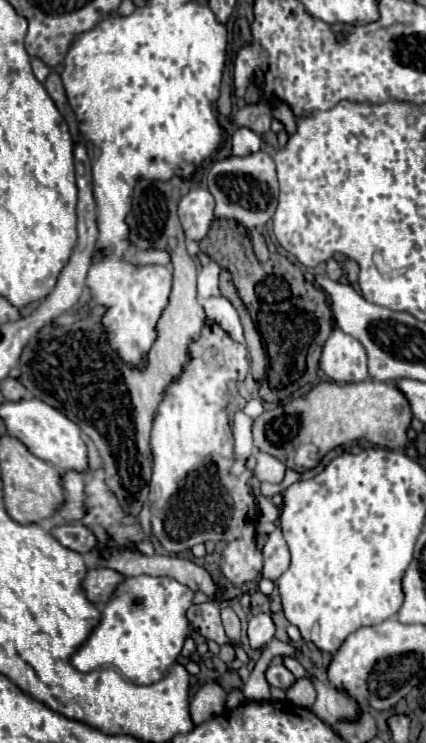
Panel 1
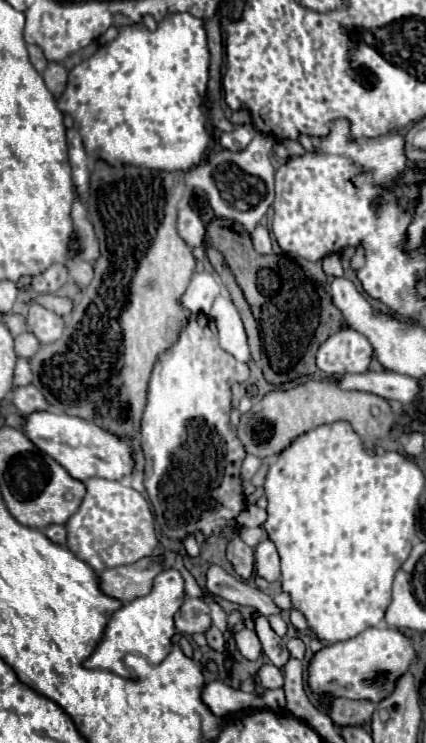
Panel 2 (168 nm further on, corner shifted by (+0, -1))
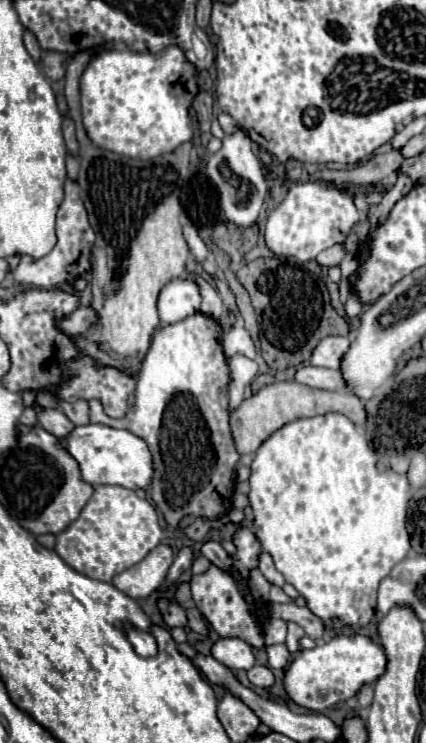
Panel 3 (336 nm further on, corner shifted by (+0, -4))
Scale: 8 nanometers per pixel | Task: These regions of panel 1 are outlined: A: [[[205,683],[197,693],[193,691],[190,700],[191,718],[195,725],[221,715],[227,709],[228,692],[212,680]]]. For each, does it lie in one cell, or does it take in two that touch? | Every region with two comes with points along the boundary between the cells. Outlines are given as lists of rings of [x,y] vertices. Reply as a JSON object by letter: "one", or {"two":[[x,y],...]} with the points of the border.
{"A":"one"}

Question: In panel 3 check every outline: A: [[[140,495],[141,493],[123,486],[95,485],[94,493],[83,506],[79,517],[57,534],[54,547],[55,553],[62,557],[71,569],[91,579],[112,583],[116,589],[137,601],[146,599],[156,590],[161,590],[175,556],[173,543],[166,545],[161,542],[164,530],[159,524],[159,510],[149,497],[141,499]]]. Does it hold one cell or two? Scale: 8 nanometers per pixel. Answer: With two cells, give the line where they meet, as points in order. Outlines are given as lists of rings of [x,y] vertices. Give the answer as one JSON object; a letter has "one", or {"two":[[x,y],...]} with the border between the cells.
{"A":{"two":[[161,543],[157,544],[137,563],[119,572],[111,580],[112,582]]}}

